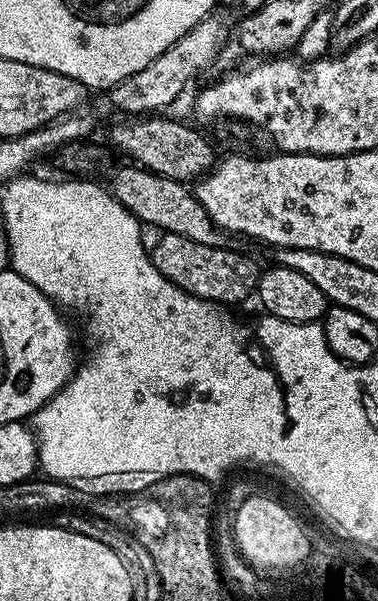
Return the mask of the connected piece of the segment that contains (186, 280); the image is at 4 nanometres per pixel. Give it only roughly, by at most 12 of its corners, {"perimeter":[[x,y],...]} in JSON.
{"perimeter":[[163,233],[152,263],[207,301],[243,301],[260,266],[234,248]]}

